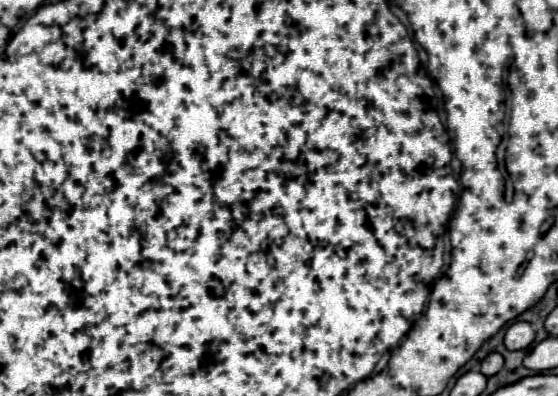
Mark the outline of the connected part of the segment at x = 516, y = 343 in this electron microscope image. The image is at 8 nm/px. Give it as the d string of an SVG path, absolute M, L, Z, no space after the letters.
M514 322L508 326L506 336L504 336L504 344L508 350L522 350L528 348L534 340L534 330L528 322Z

